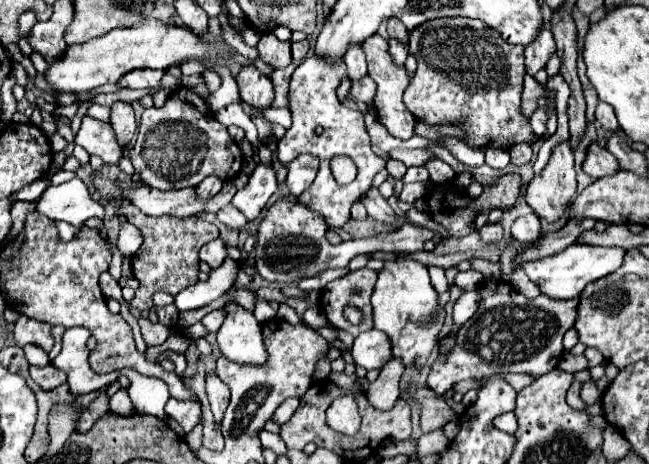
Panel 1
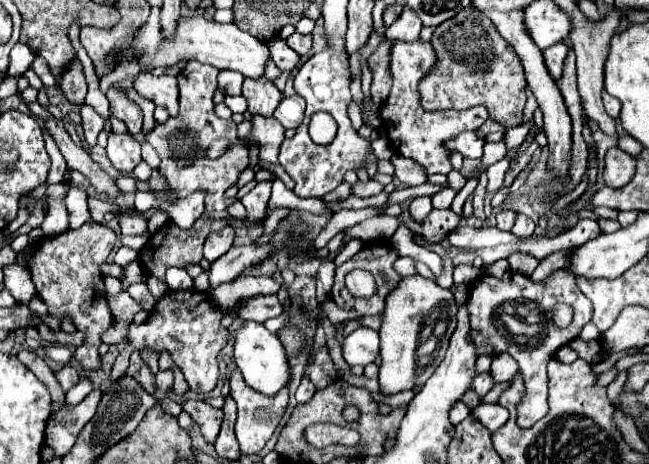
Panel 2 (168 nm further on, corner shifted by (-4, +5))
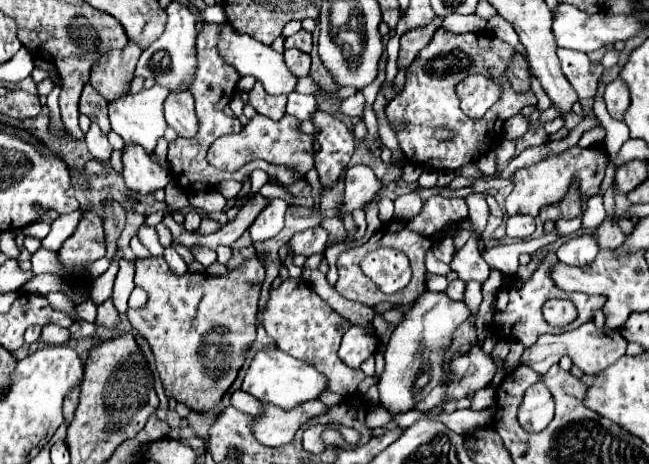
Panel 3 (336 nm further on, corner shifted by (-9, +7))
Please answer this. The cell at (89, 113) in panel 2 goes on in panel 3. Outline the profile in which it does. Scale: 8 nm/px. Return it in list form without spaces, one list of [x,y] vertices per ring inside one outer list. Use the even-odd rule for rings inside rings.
[[[92,123],[90,131],[86,133],[86,145],[88,145],[90,155],[102,163],[106,163],[112,155],[112,145],[108,143],[106,135],[100,131],[100,127],[96,123]]]

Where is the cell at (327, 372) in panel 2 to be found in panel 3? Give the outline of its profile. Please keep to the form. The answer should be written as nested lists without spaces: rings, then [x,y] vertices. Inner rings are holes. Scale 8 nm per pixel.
[[[302,275],[296,279],[288,277],[280,287],[272,289],[265,310],[257,312],[257,320],[264,326],[267,334],[280,351],[320,369],[320,373],[324,373],[328,377],[328,391],[334,391],[338,395],[356,393],[356,385],[366,375],[360,369],[358,371],[348,369],[338,357],[340,341],[352,325],[348,319],[344,319],[342,315],[332,311],[328,307],[328,303],[324,299],[320,299],[314,293],[314,289],[302,279]]]

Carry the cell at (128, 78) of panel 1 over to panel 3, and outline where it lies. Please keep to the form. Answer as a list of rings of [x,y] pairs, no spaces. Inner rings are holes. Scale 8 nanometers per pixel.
[[[192,93],[168,95],[164,103],[166,123],[178,133],[178,137],[196,137],[198,135],[198,117],[194,111]]]

